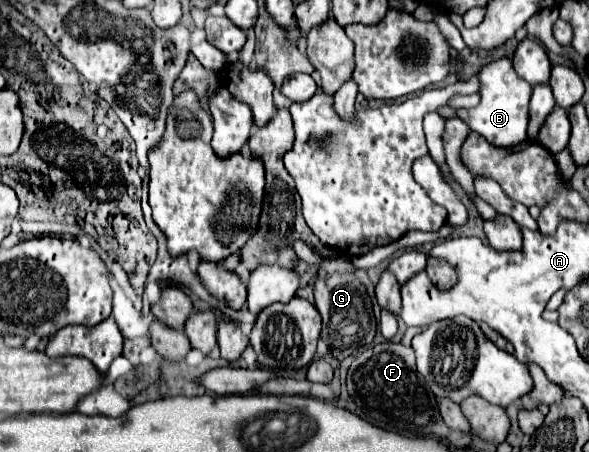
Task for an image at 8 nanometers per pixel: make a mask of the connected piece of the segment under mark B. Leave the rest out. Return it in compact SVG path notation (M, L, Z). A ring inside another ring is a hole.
M509 58L493 60L487 66L483 66L479 72L479 80L481 80L481 90L479 90L481 102L479 102L479 106L467 110L465 114L457 114L457 116L463 116L461 120L467 122L471 130L479 132L493 146L509 148L509 146L517 146L523 140L527 140L529 98L531 98L533 86L527 84L527 80L517 76Z

